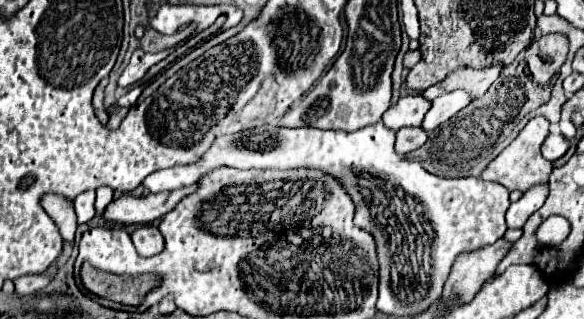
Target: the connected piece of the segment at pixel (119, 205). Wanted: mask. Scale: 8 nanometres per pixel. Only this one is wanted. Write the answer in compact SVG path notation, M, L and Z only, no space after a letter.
M183 188L175 192L159 192L159 194L147 194L145 198L135 198L131 194L123 194L121 198L113 200L105 212L103 218L109 222L119 222L119 224L151 224L153 220L165 216L175 204L191 194L193 188Z

